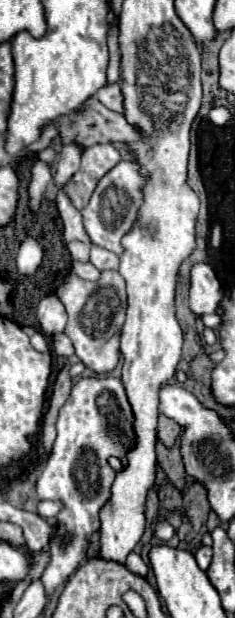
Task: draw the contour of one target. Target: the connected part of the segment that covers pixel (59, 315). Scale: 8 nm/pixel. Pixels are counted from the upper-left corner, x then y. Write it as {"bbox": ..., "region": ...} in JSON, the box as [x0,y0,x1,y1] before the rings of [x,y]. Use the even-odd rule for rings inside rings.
{"bbox":[38,295,66,335],"region":[[[48,295],[38,305],[38,321],[46,335],[62,333],[66,327],[66,311],[56,295]]]}

